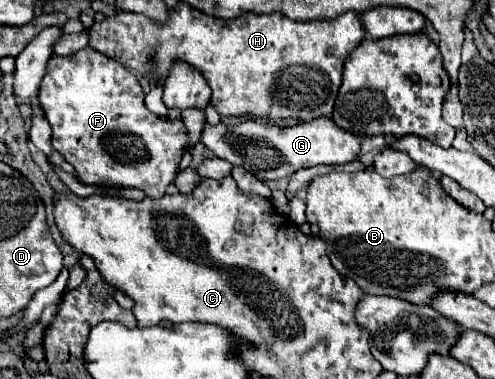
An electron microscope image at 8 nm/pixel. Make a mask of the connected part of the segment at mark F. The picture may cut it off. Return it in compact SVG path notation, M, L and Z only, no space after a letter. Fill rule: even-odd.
M84 48L74 56L52 56L40 88L40 106L52 126L52 146L76 168L78 180L84 184L138 188L148 198L164 196L168 184L180 172L180 160L188 146L188 130L182 118L170 120L152 114L144 104L144 90L138 78L98 50Z

